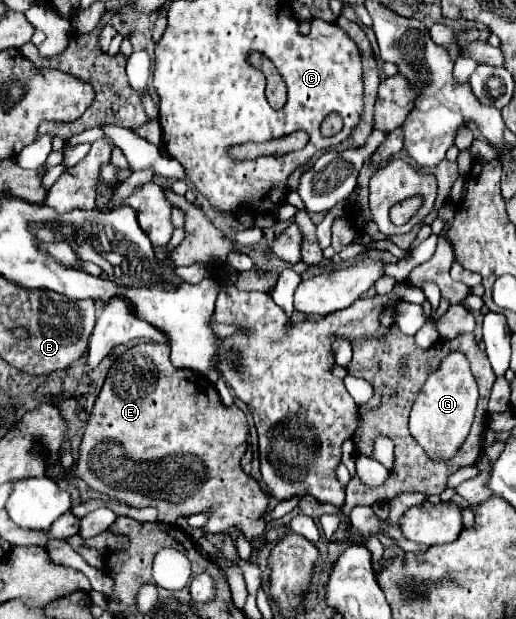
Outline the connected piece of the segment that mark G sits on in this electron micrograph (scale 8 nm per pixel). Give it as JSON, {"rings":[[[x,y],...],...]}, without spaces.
{"rings":[[[454,352],[440,364],[440,368],[434,374],[428,376],[410,412],[410,432],[432,460],[448,460],[456,454],[456,450],[462,446],[462,442],[470,432],[476,402],[478,402],[478,384],[472,378],[468,360],[464,354]]]}

